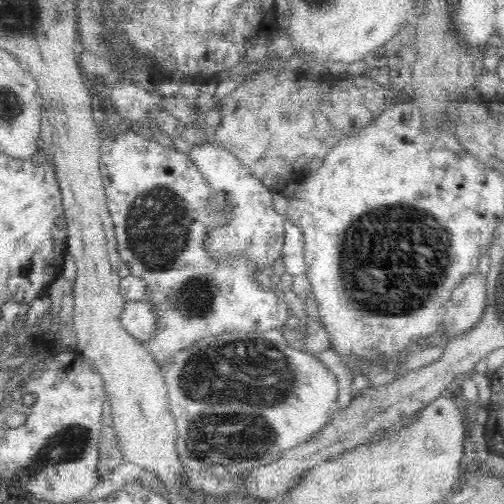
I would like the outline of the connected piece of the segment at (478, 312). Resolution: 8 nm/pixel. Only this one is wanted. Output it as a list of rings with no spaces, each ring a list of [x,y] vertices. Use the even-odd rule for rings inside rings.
[[[478,271],[470,274],[450,294],[442,322],[445,341],[472,330],[486,309],[487,279]]]

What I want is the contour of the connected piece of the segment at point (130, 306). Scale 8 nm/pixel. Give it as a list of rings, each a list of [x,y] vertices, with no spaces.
[[[127,301],[122,314],[120,323],[124,329],[135,336],[140,342],[148,342],[156,332],[158,317],[154,313],[154,305],[148,301]]]

